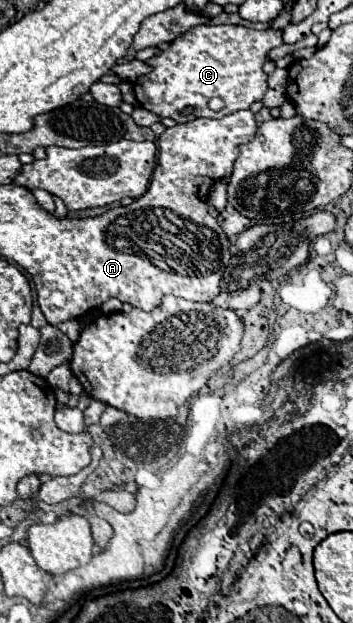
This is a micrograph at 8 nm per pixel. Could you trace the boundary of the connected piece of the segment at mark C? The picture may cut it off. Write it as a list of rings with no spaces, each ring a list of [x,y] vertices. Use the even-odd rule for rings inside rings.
[[[195,26],[159,56],[151,58],[149,64],[153,72],[139,76],[133,82],[137,102],[163,118],[171,116],[179,124],[191,118],[223,118],[237,110],[247,110],[253,102],[263,100],[267,90],[267,74],[263,72],[263,62],[271,48],[281,46],[281,30],[253,30],[245,26]],[[209,98],[221,98],[225,106],[215,112],[207,106]],[[185,108],[193,108],[193,114],[183,114]]]

